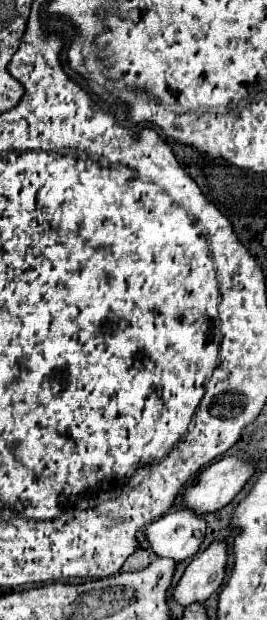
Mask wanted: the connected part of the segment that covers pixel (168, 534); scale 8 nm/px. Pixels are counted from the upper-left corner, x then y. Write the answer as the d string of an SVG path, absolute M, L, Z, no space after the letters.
M169 511L145 527L145 537L155 555L179 563L199 551L205 537L205 519L193 511Z

